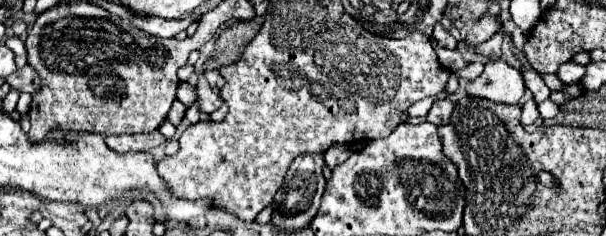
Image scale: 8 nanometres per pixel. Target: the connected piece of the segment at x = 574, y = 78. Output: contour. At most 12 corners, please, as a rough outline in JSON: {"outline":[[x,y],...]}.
{"outline":[[574,62],[558,68],[558,78],[564,84],[576,84],[584,76],[584,66]]}

